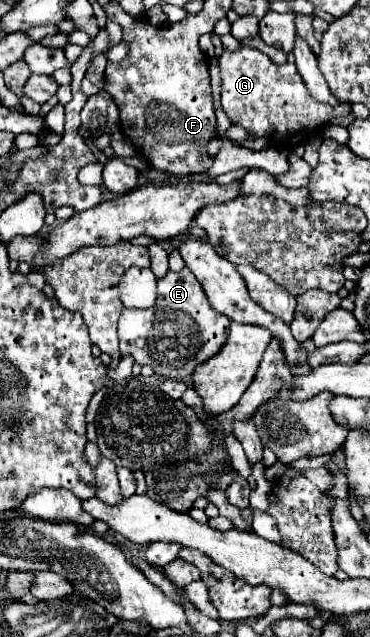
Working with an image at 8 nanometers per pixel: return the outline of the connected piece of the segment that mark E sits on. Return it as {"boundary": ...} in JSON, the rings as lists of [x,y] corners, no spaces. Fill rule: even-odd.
{"boundary":[[[184,268],[180,272],[168,272],[158,280],[158,302],[150,310],[126,308],[118,322],[120,352],[132,354],[142,366],[152,366],[162,378],[188,378],[200,362],[220,352],[230,330],[230,320],[214,312],[196,276]],[[172,324],[172,330],[166,326]],[[172,334],[174,338],[170,338]]]}

